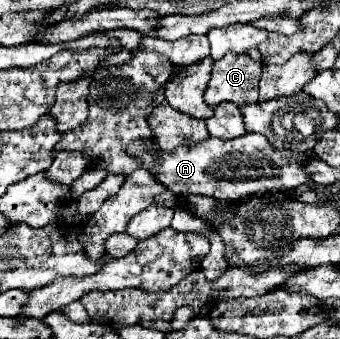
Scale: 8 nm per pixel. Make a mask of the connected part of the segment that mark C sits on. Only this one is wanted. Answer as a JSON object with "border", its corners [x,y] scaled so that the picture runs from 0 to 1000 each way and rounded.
{"border":[[[671,153],[624,195],[624,230],[600,271],[618,319],[647,301],[688,301],[694,313],[759,301],[759,242],[771,189],[747,183],[729,159]]]}

